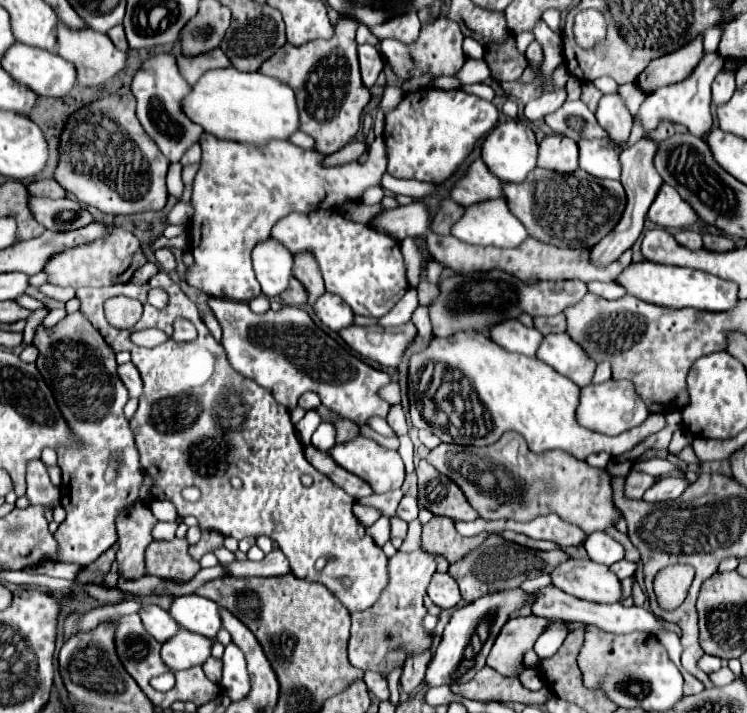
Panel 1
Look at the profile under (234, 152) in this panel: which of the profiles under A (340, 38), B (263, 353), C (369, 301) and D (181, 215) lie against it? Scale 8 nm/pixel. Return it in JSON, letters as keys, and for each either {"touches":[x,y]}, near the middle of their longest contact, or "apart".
{"A":{"touches":[320,152]},"B":{"touches":[229,298]},"C":{"touches":[301,213]},"D":{"touches":[192,213]}}

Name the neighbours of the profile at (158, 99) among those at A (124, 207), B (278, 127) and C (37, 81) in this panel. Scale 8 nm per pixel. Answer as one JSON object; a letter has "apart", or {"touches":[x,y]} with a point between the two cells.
{"A":{"touches":[146,132]},"B":{"touches":[186,113]},"C":"apart"}

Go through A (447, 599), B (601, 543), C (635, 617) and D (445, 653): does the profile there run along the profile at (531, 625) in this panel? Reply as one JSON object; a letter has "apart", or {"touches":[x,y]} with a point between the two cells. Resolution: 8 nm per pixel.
{"A":"apart","B":"apart","C":{"touches":[542,616]},"D":{"touches":[497,636]}}

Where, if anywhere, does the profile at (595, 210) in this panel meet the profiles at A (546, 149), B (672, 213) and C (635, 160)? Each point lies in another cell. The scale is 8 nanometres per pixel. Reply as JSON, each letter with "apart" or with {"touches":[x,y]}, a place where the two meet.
{"A":{"touches":[558,171]},"B":"apart","C":{"touches":[620,217]}}

